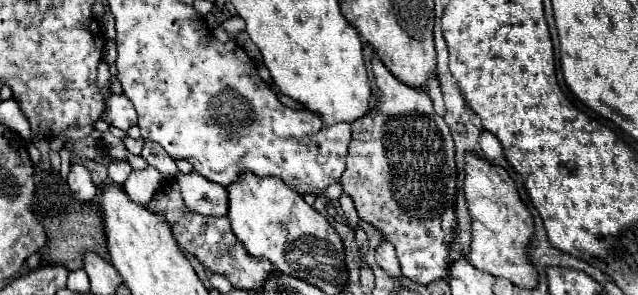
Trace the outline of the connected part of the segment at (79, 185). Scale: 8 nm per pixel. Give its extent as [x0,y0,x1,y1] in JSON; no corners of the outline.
[68,165,96,201]

